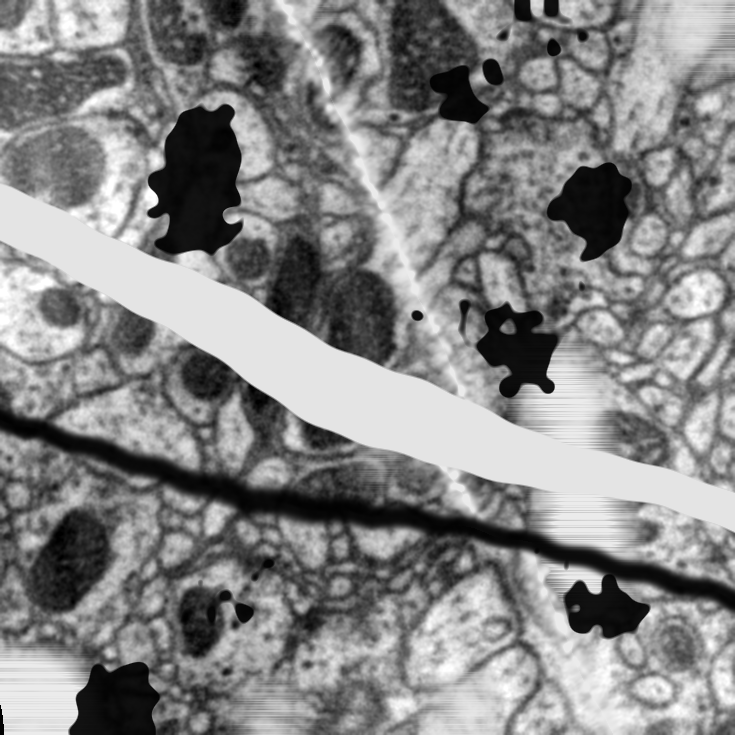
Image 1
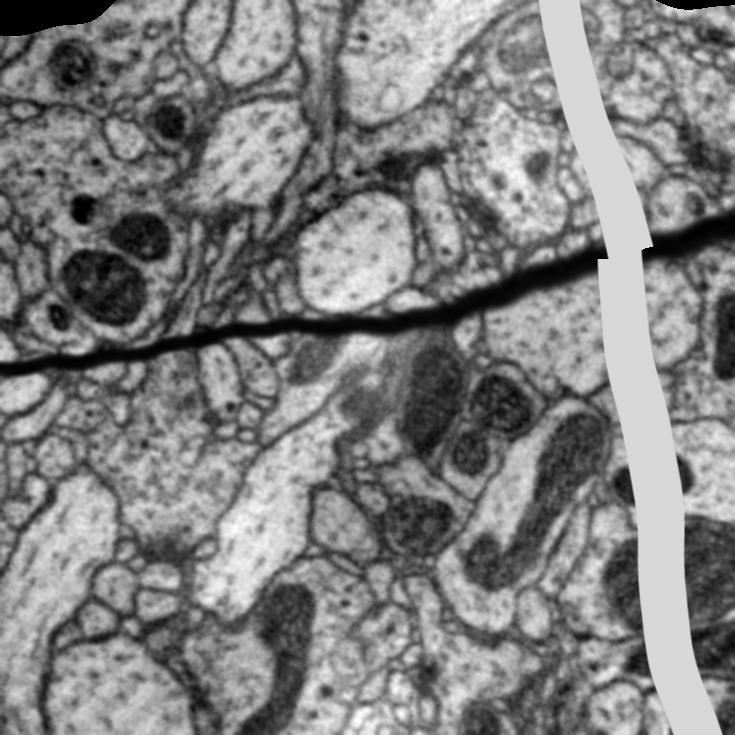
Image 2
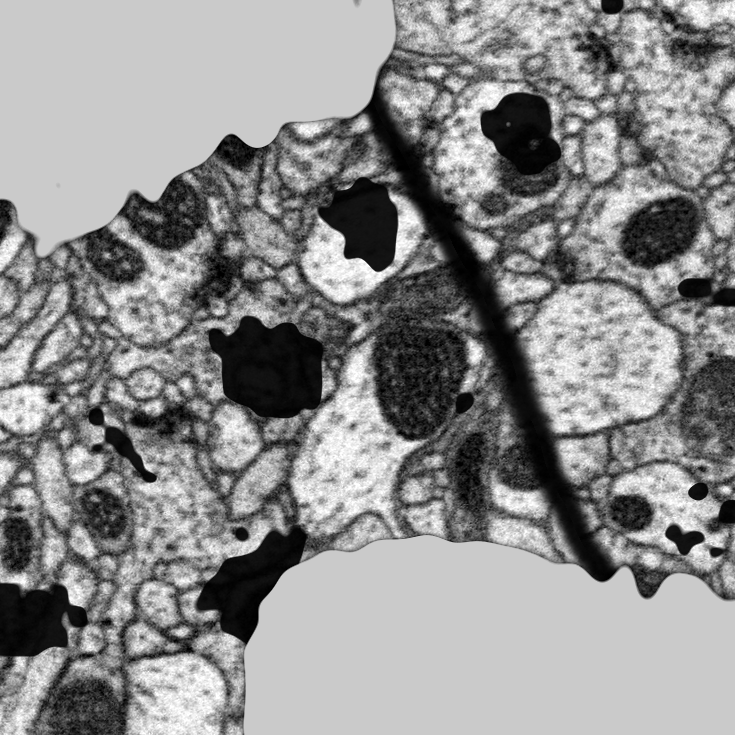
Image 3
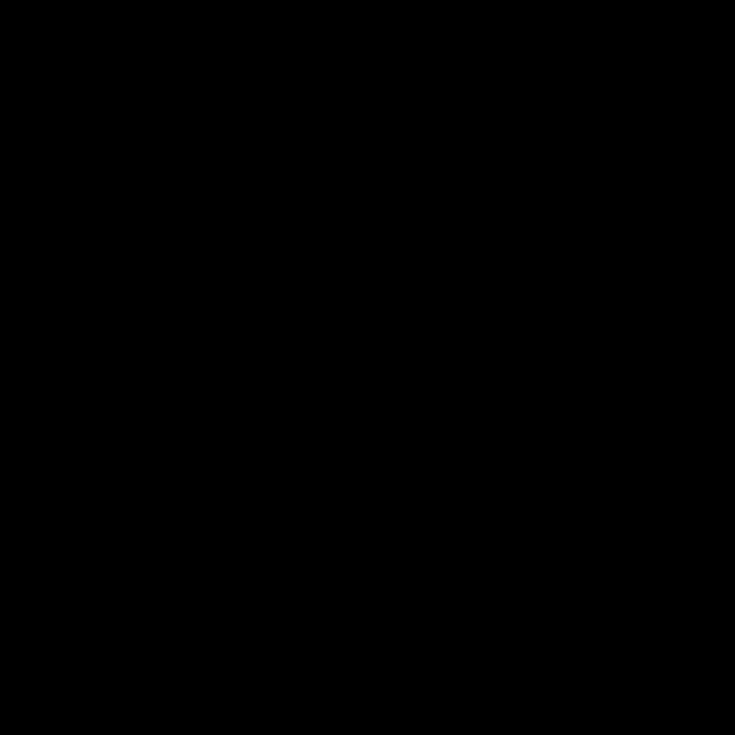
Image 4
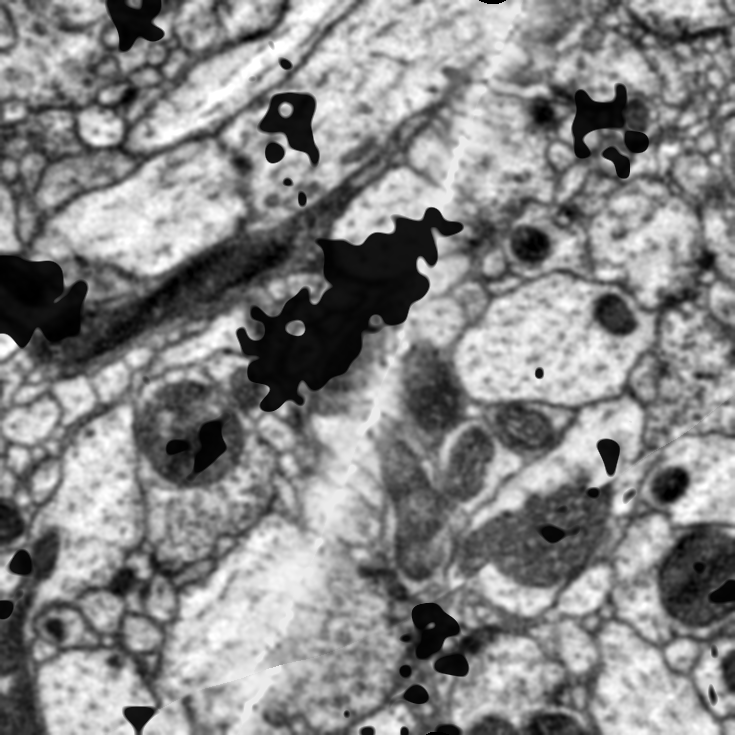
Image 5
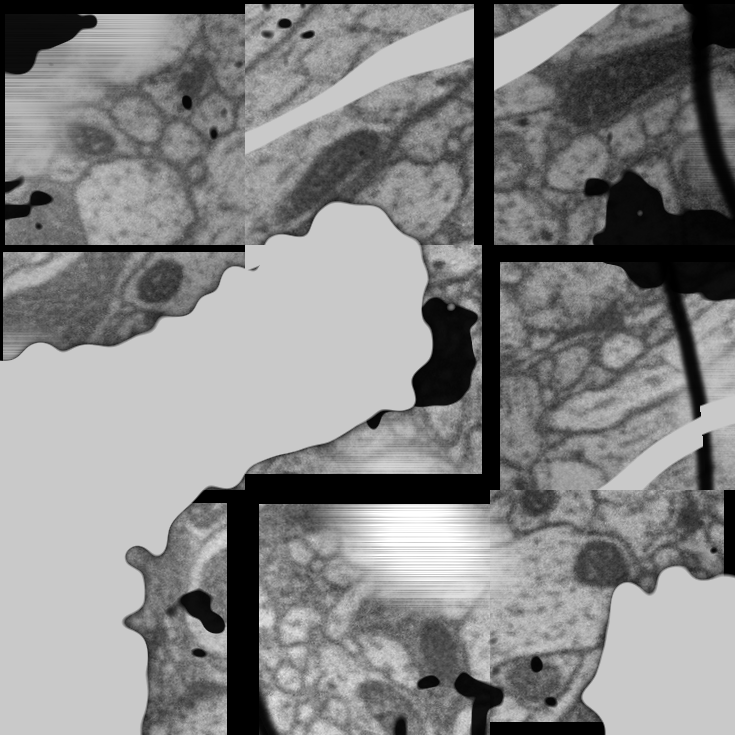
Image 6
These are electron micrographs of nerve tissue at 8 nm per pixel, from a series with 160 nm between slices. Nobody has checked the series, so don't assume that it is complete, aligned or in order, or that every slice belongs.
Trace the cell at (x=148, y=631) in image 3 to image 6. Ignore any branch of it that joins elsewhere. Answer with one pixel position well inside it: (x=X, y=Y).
(x=89, y=130)

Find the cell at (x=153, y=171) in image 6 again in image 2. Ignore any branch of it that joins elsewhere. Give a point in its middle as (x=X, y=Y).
(x=118, y=723)

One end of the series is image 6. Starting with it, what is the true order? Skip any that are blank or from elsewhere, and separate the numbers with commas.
6, 5, 2, 1, 3

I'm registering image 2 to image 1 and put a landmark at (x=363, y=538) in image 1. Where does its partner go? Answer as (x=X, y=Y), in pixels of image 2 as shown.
(x=377, y=226)

